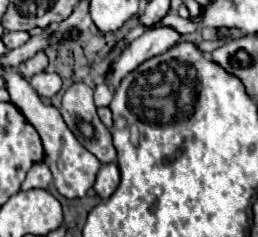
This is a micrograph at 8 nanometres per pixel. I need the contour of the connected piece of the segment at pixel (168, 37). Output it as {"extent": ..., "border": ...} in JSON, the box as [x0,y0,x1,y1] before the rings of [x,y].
{"extent":[104,28,180,88],"border":[[[156,28],[156,30],[144,32],[140,38],[132,40],[120,52],[120,56],[112,62],[110,70],[104,76],[106,84],[110,88],[116,88],[126,74],[130,74],[134,68],[138,68],[144,60],[172,48],[178,42],[178,38],[180,38],[180,34],[174,32],[172,28]]]}

